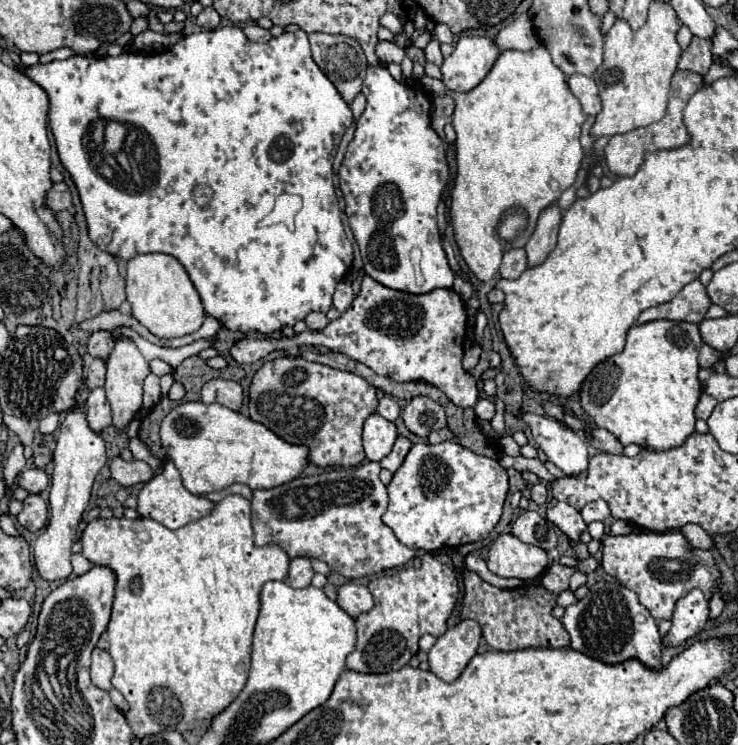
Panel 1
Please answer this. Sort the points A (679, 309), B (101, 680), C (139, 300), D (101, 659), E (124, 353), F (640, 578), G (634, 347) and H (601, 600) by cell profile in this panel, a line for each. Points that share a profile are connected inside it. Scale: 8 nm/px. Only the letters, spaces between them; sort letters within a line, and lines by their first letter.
A
B D
C
E
F
G
H

